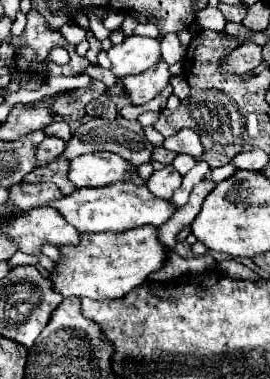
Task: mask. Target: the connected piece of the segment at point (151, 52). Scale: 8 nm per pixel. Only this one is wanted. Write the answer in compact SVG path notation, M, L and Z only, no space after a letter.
M127 36L121 44L115 44L107 50L107 56L113 64L113 74L123 78L127 74L139 74L151 68L161 60L159 38L147 36Z

